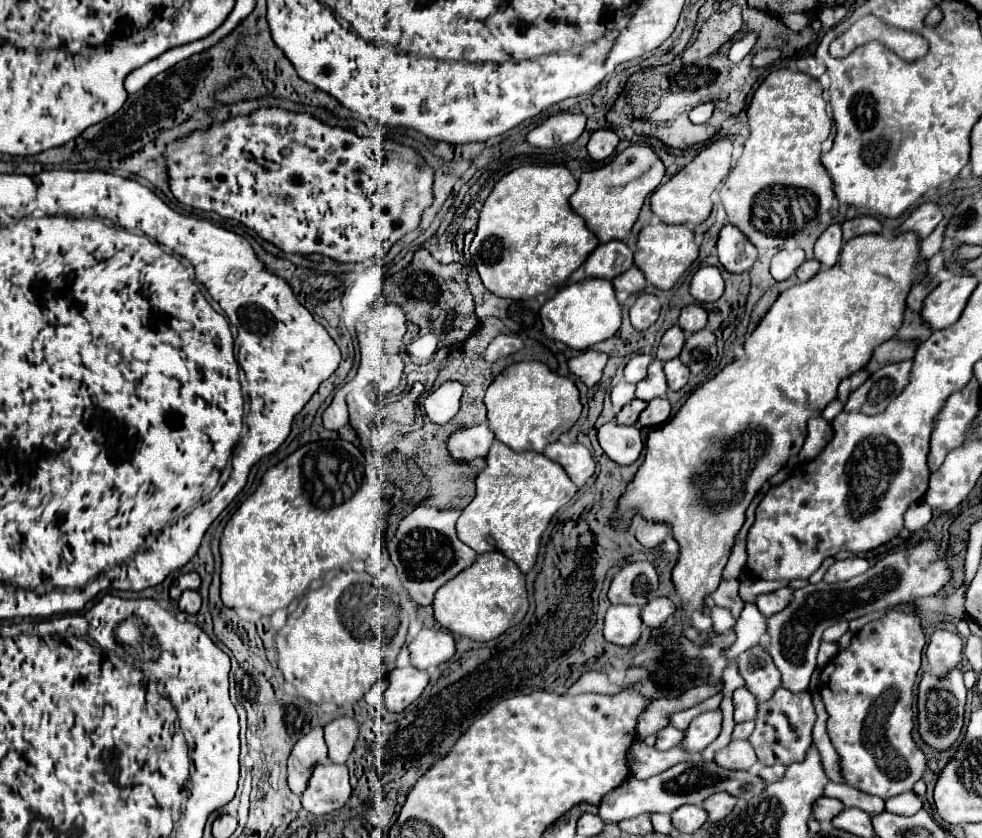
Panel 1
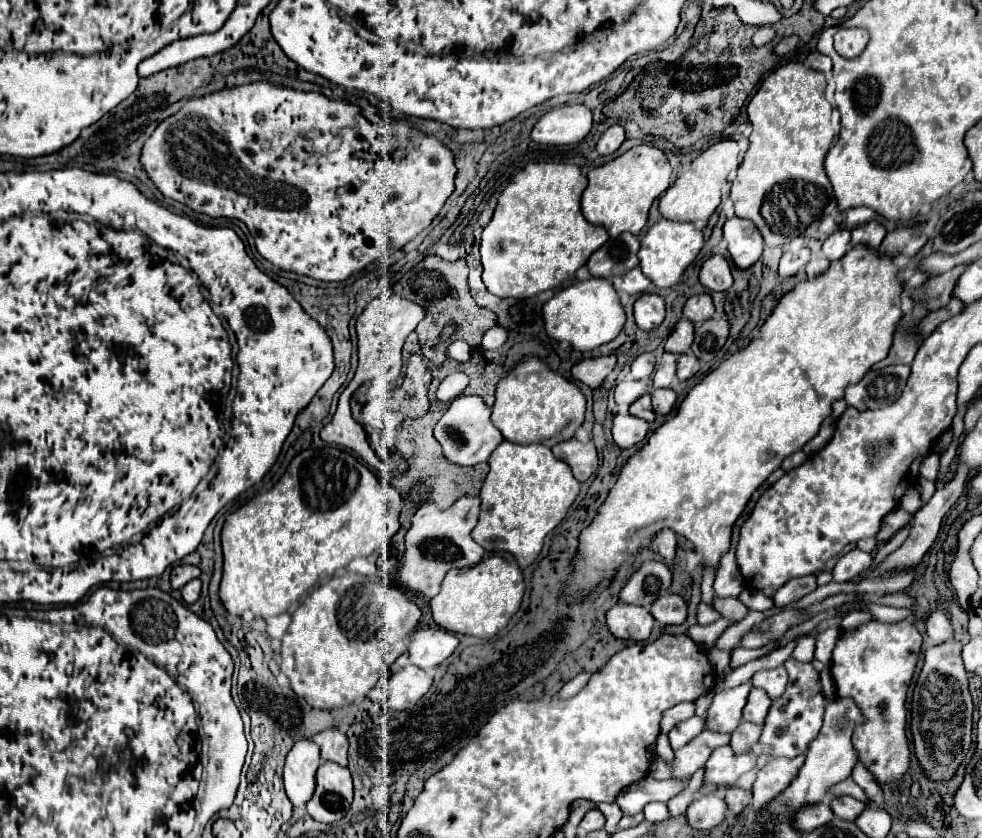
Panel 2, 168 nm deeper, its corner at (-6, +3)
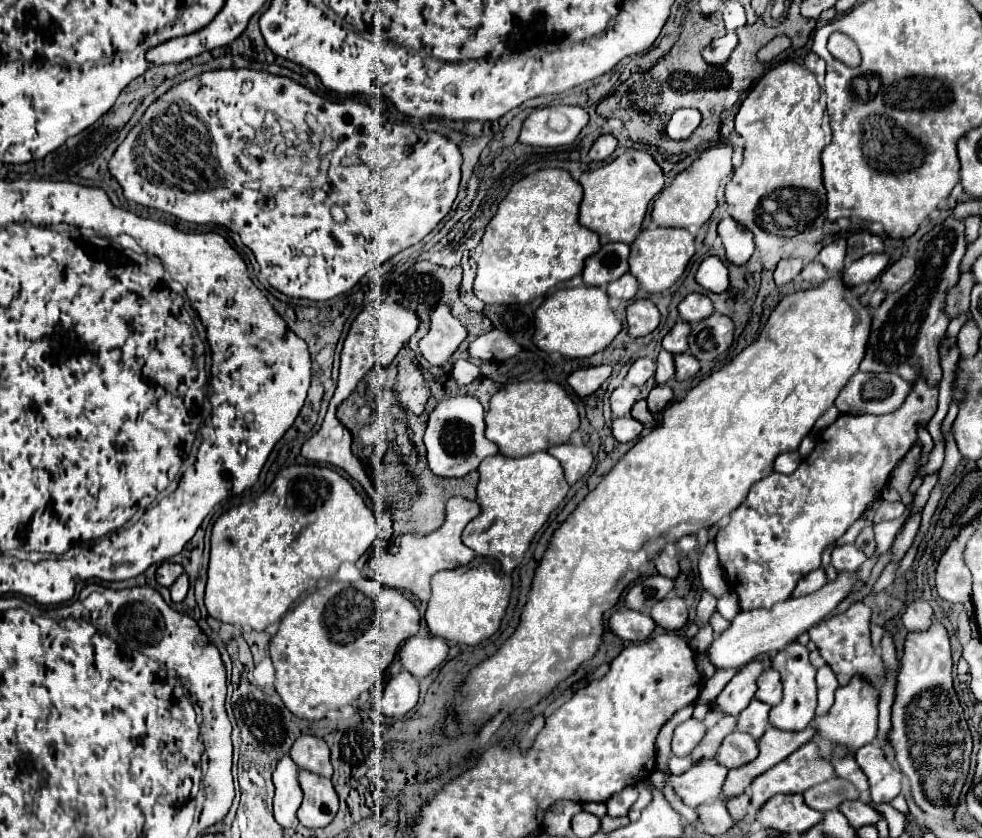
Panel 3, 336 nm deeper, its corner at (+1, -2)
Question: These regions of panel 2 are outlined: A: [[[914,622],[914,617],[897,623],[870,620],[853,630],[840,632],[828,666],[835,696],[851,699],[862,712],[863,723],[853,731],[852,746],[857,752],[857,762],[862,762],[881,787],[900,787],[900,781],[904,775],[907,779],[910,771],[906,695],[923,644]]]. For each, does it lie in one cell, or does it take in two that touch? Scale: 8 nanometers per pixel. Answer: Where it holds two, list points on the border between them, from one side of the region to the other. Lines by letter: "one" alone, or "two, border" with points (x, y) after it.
A: one

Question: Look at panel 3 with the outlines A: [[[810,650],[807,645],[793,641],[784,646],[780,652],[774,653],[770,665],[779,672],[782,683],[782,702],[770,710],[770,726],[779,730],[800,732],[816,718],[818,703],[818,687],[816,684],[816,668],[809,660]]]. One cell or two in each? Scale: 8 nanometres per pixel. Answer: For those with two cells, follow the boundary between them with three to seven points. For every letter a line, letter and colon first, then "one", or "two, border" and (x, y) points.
A: one

